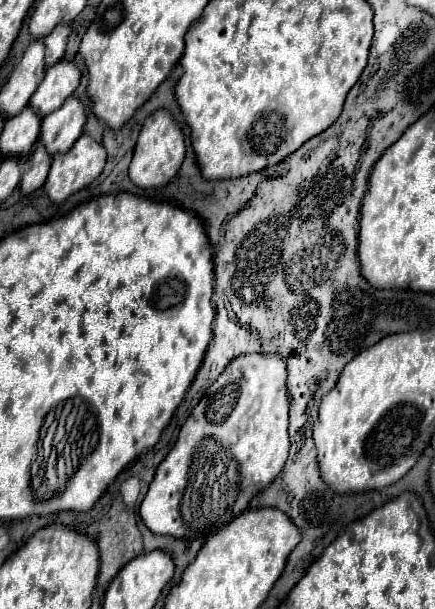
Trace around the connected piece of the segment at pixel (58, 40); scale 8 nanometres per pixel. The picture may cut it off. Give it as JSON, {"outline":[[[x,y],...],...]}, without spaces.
{"outline":[[[59,23],[59,25],[45,37],[45,47],[47,47],[45,65],[47,65],[47,67],[51,67],[51,65],[55,65],[57,61],[63,59],[63,53],[65,53],[65,45],[67,45],[69,35],[71,35],[71,25]]]}

